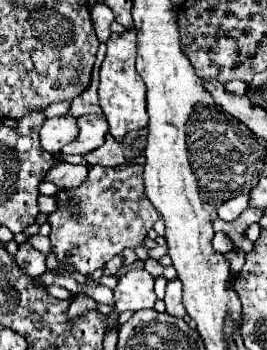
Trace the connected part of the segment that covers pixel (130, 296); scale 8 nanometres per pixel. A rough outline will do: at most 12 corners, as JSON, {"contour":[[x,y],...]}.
{"contour":[[130,269],[114,287],[116,311],[150,309],[156,303],[154,277]]}

